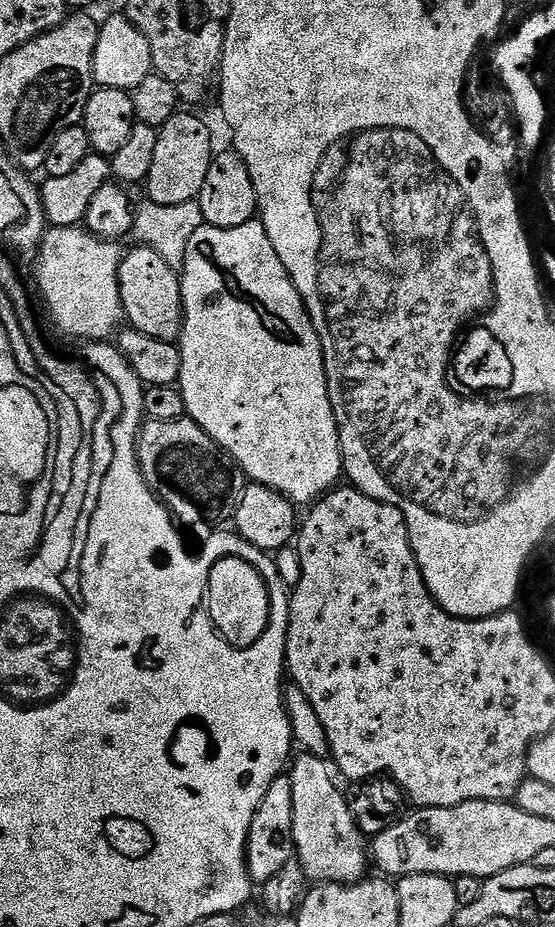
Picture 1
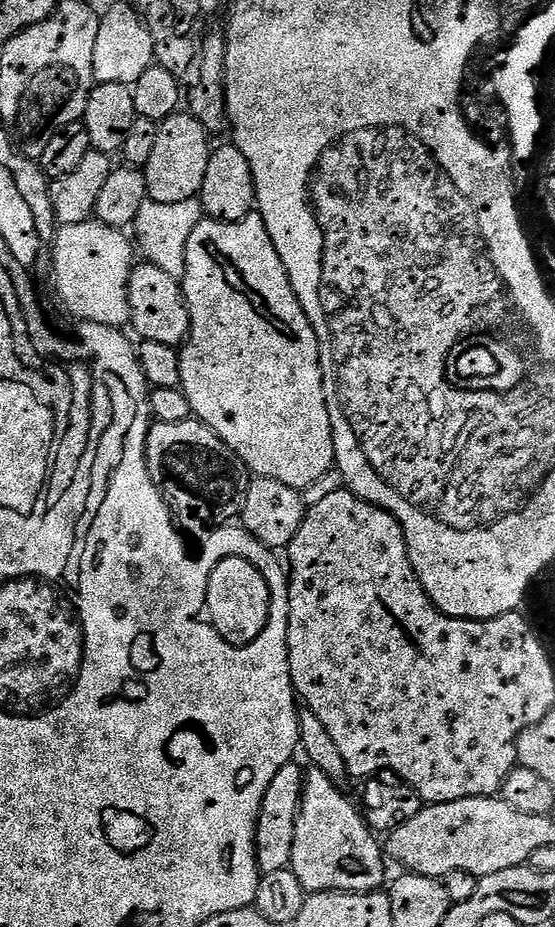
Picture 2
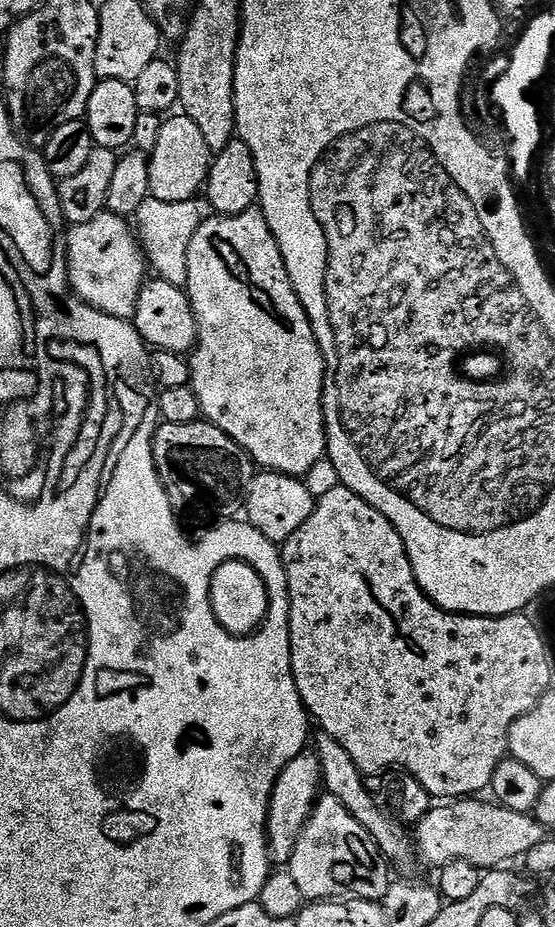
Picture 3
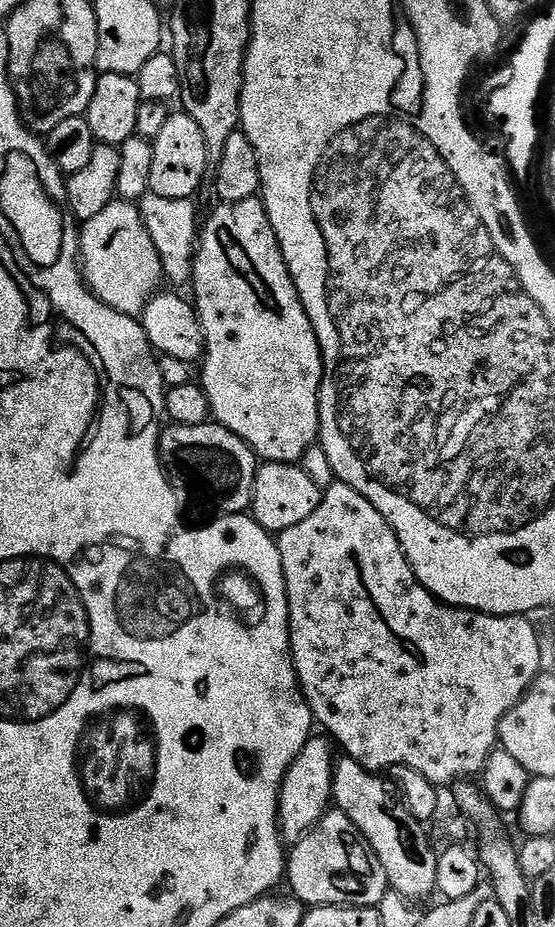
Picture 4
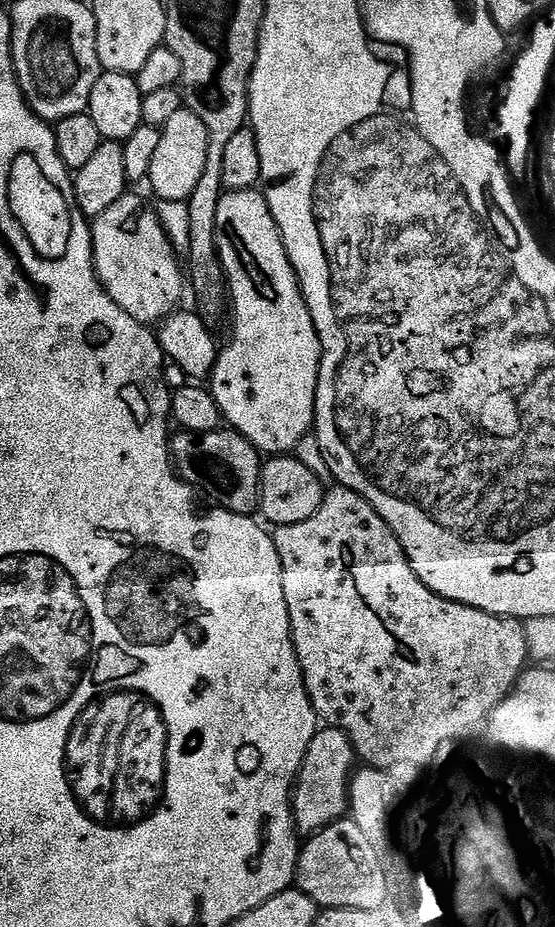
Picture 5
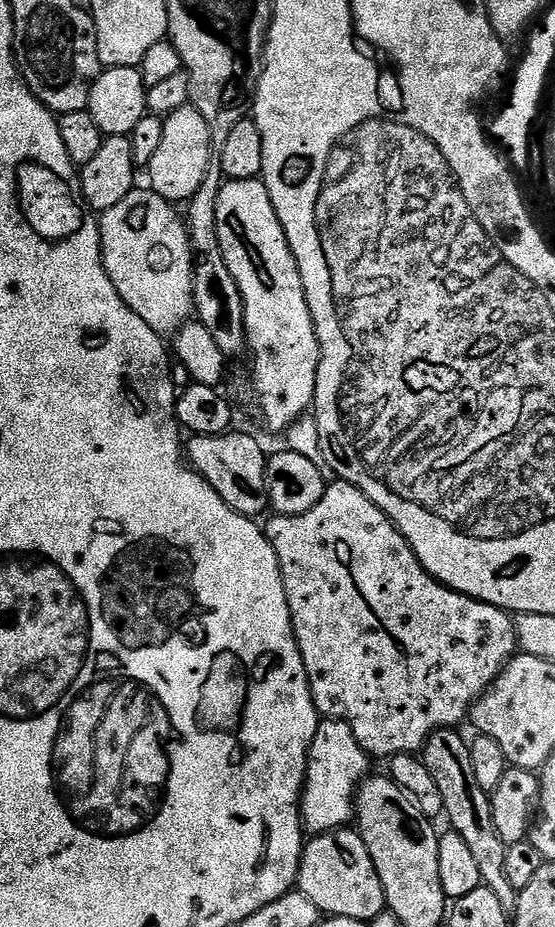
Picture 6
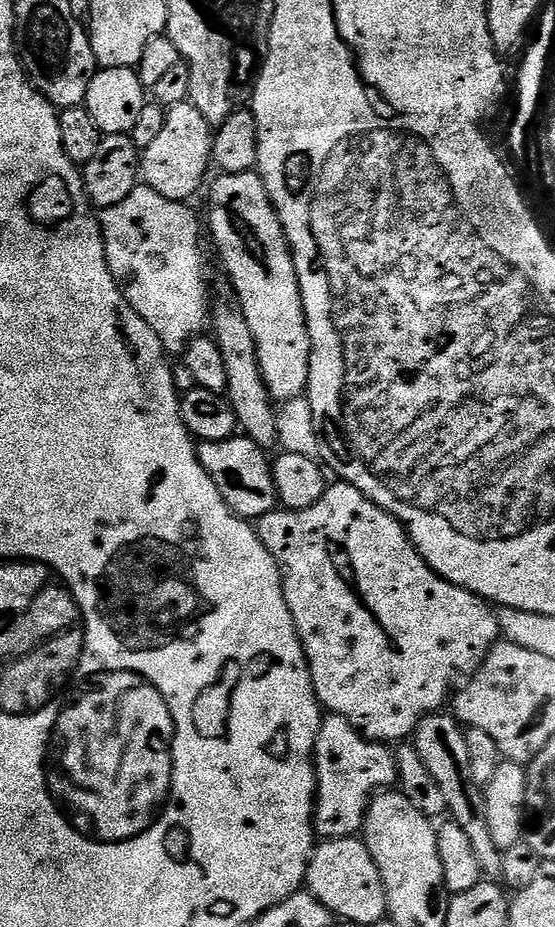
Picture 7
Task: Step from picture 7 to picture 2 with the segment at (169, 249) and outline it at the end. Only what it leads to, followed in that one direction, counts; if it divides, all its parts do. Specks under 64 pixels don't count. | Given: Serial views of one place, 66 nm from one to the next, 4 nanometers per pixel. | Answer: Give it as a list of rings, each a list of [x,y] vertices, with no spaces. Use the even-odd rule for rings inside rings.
[[[95,218],[63,225],[57,231],[52,241],[50,276],[56,279],[56,292],[75,319],[119,329],[131,321],[128,283],[134,267],[134,244],[124,236],[127,235],[121,229],[106,226]]]

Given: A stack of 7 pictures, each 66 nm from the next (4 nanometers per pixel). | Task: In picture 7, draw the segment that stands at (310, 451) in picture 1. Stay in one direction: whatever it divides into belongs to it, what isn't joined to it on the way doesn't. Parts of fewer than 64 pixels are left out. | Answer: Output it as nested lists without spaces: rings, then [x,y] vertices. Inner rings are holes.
[[[259,171],[243,172],[242,174],[230,174],[229,172],[217,175],[217,180],[212,184],[212,193],[208,196],[208,220],[206,216],[206,224],[212,227],[212,240],[216,243],[216,248],[220,251],[220,260],[224,263],[227,279],[232,281],[232,289],[238,294],[238,298],[242,302],[242,310],[246,314],[246,322],[250,322],[250,334],[254,334],[254,342],[258,350],[258,362],[262,370],[262,378],[268,387],[268,395],[273,401],[283,402],[285,400],[299,400],[305,395],[308,387],[308,375],[310,374],[310,354],[312,353],[312,343],[310,342],[310,334],[306,326],[306,314],[302,306],[302,294],[300,293],[300,283],[298,282],[298,274],[296,267],[292,261],[292,250],[288,246],[288,239],[284,233],[284,227],[280,221],[280,216],[276,212],[276,208],[272,205],[272,200],[268,197],[268,191],[264,185],[264,180],[260,176]]]

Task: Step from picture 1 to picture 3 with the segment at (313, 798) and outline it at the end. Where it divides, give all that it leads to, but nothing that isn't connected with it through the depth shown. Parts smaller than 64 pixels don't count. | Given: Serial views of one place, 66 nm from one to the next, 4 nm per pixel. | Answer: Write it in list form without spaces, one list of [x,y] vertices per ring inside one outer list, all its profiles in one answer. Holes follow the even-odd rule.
[[[327,794],[321,795],[312,808],[312,816],[299,835],[288,871],[303,899],[310,902],[331,899],[380,902],[392,883],[390,866],[372,835],[342,802]]]

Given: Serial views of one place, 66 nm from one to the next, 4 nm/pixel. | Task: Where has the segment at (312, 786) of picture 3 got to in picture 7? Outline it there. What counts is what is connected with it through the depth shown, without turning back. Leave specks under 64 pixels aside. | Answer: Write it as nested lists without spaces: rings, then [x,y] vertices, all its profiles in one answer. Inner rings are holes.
[[[325,715],[316,739],[316,794],[314,797],[314,832],[327,840],[355,837],[363,829],[368,803],[381,790],[393,787],[396,760],[387,743],[367,740],[346,722],[346,718]]]

